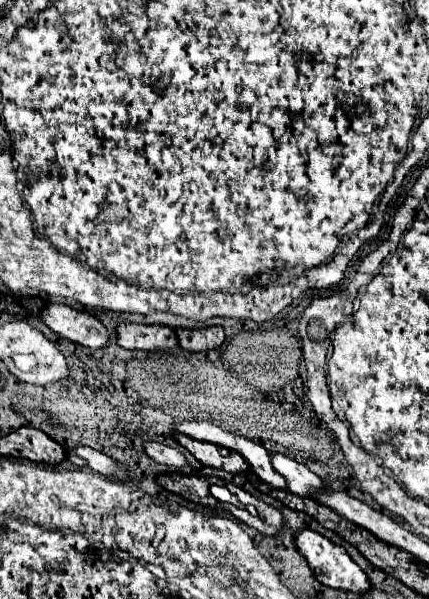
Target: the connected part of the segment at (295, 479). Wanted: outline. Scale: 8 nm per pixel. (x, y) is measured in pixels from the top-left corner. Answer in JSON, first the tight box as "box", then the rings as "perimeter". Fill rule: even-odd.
{"box":[271,452,323,496],"perimeter":[[[271,452],[273,468],[287,480],[287,488],[297,496],[315,496],[317,490],[323,490],[323,482],[317,474],[313,474],[307,466],[295,462],[293,458]]]}

